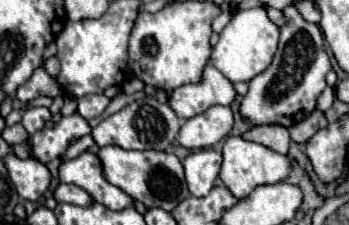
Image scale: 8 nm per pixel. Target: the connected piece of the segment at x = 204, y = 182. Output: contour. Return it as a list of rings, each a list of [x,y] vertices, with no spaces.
[[[201,149],[183,159],[185,179],[189,185],[189,193],[195,197],[203,197],[213,189],[213,183],[221,169],[221,153],[213,149]]]

